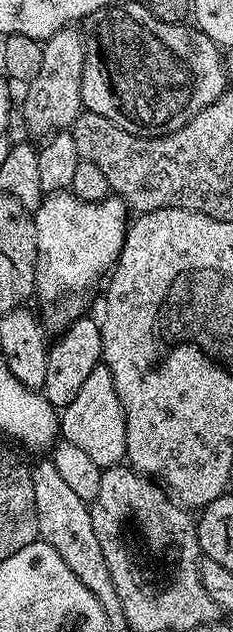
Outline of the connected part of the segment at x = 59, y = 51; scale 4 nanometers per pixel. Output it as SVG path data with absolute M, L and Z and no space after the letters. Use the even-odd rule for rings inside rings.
M67 26L56 34L49 36L41 45L43 58L41 59L40 70L36 78L25 85L26 101L22 104L22 116L26 119L26 128L34 136L49 137L51 134L69 129L76 118L83 112L82 106L82 75L84 74L84 54L86 45L81 31L78 32L74 26Z

